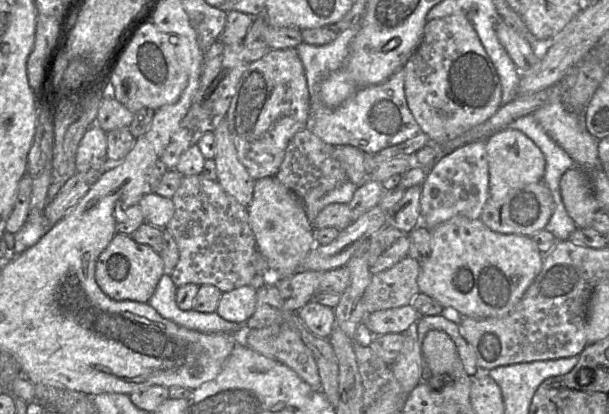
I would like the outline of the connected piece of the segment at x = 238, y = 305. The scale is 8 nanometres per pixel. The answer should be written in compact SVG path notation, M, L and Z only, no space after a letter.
M245 285L222 293L216 312L230 322L247 322L256 309L256 291L251 285Z

